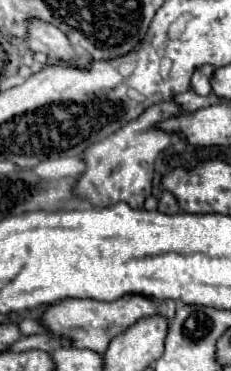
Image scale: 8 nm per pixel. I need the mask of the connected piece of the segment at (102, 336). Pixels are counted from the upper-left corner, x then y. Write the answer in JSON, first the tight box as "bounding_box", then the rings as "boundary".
{"bounding_box":[43,294,159,354],"boundary":[[[127,294],[115,302],[99,302],[99,300],[63,300],[61,304],[53,304],[43,314],[43,322],[49,326],[53,334],[67,334],[71,346],[89,348],[99,354],[105,354],[109,342],[123,334],[129,326],[133,326],[141,318],[149,318],[151,314],[159,314],[155,302],[151,298],[139,294]]]}

